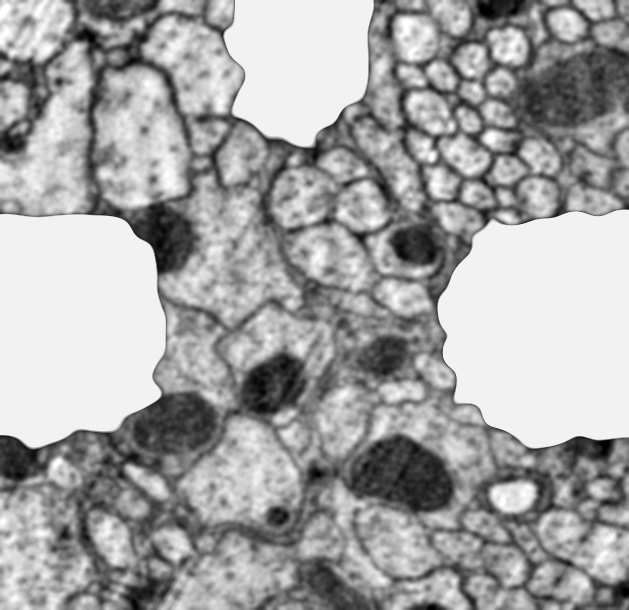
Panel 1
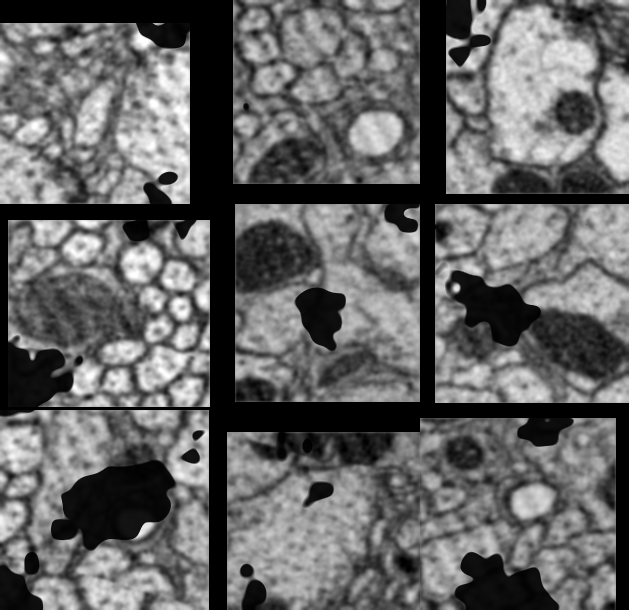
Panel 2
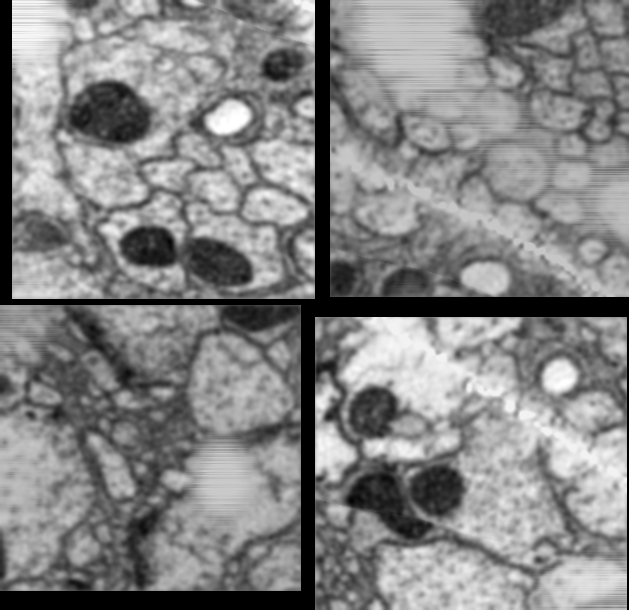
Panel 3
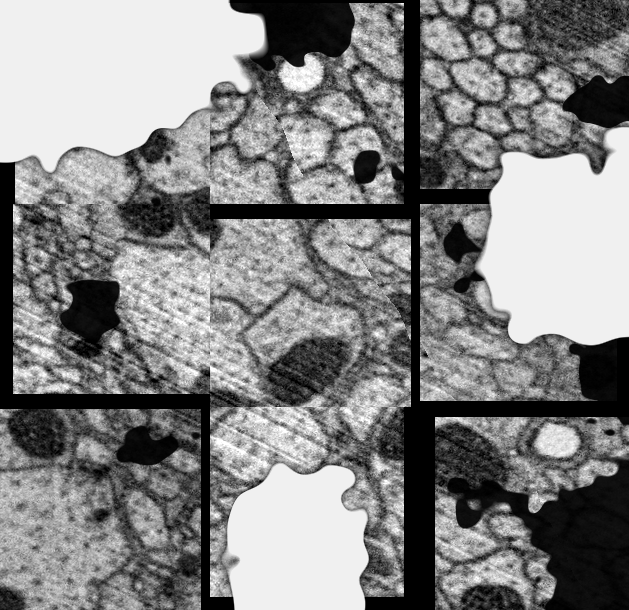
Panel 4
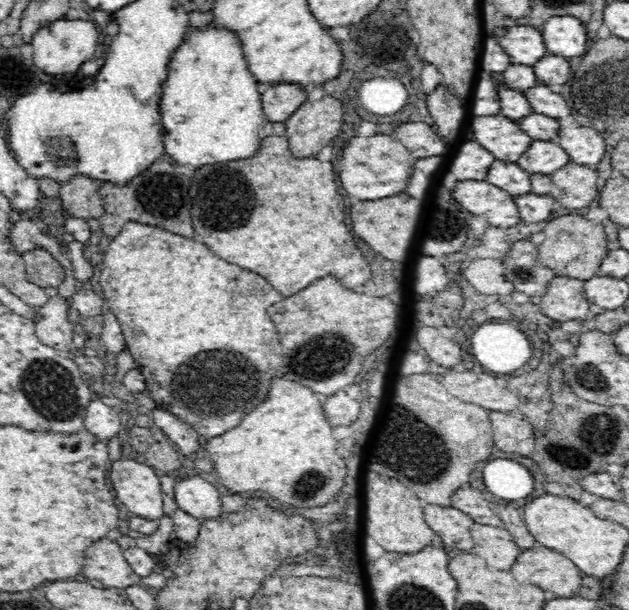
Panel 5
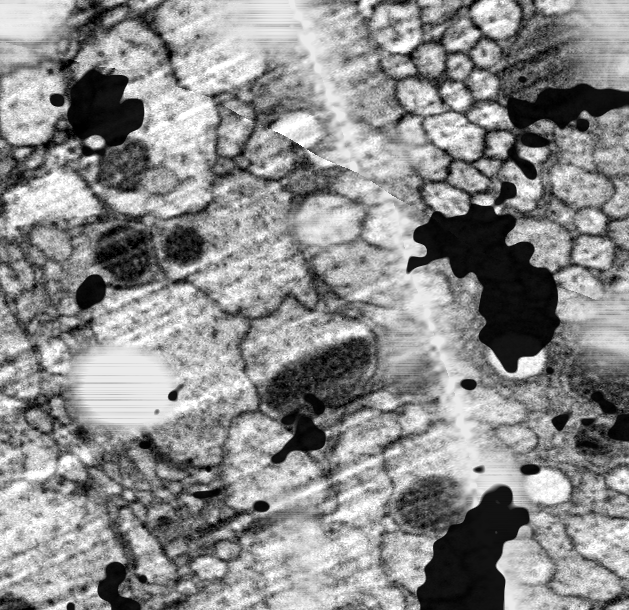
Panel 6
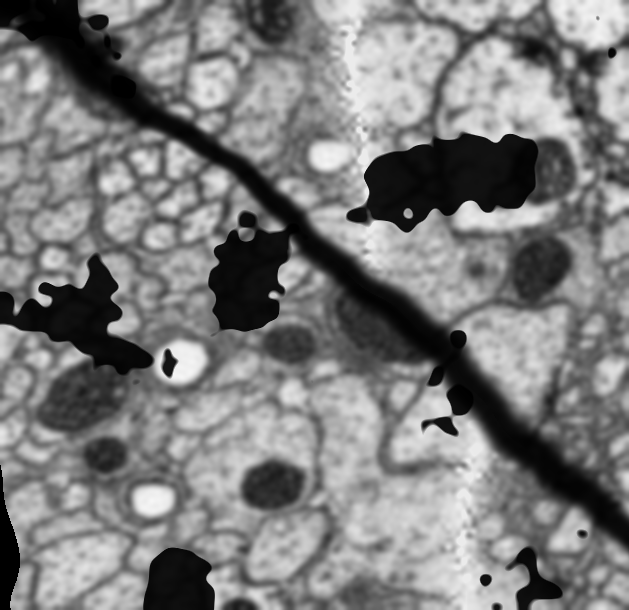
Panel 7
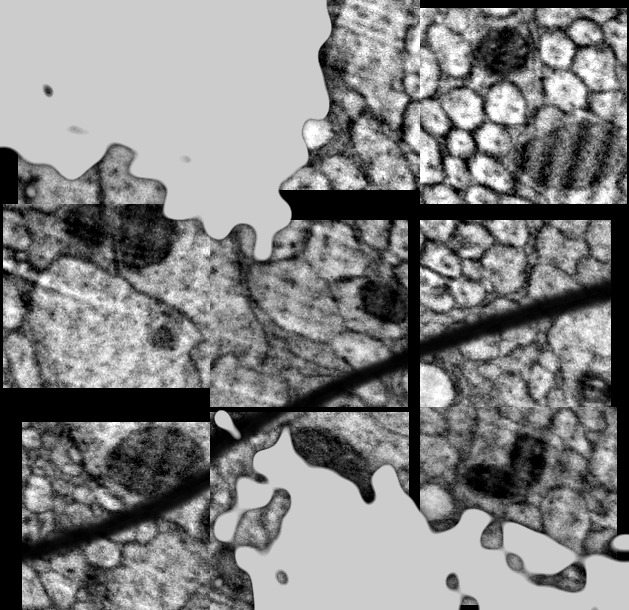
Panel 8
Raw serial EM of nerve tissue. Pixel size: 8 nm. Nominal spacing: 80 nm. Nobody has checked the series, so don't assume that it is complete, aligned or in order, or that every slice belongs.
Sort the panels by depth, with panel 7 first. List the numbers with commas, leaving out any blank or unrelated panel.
7, 6, 3, 2, 4, 1, 5, 8

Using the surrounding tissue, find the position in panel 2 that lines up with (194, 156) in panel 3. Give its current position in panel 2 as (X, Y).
(566, 533)

